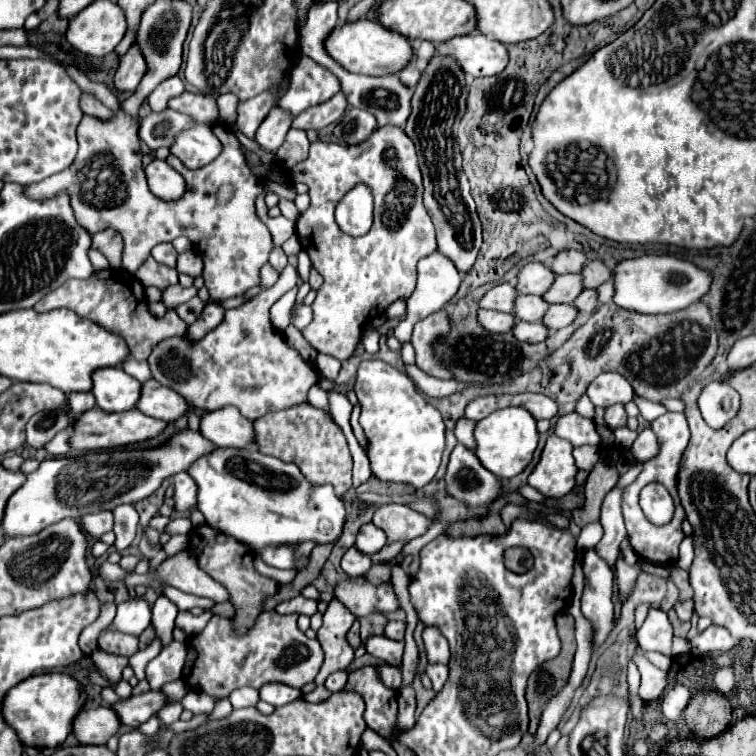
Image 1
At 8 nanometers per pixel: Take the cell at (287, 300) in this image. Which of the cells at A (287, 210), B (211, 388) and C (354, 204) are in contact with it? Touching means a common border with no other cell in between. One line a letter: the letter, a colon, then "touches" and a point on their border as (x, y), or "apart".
A: apart
B: touches (270, 308)
C: apart

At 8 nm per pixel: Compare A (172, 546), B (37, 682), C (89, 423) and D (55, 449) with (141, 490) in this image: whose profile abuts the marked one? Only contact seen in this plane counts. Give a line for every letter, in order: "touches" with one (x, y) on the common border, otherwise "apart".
A: apart
B: apart
C: touches (109, 448)
D: touches (61, 456)

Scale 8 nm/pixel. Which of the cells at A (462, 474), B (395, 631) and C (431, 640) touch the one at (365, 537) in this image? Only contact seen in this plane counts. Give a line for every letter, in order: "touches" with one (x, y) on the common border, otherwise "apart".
A: apart
B: apart
C: apart

